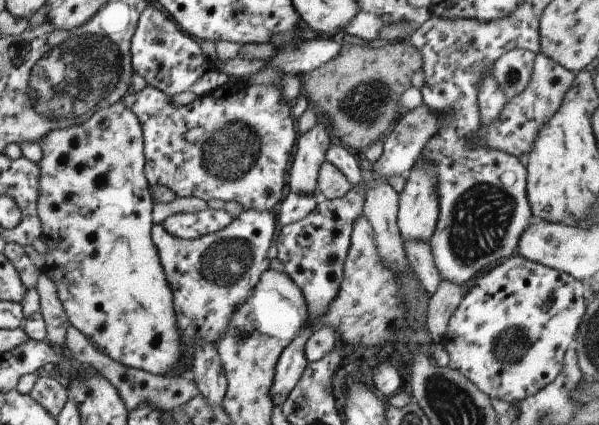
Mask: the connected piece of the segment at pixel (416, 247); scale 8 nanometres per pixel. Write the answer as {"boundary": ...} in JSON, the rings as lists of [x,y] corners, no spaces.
{"boundary":[[[419,239],[403,240],[403,249],[405,249],[410,269],[413,269],[427,295],[432,296],[441,285],[442,275],[435,265],[429,242]]]}

